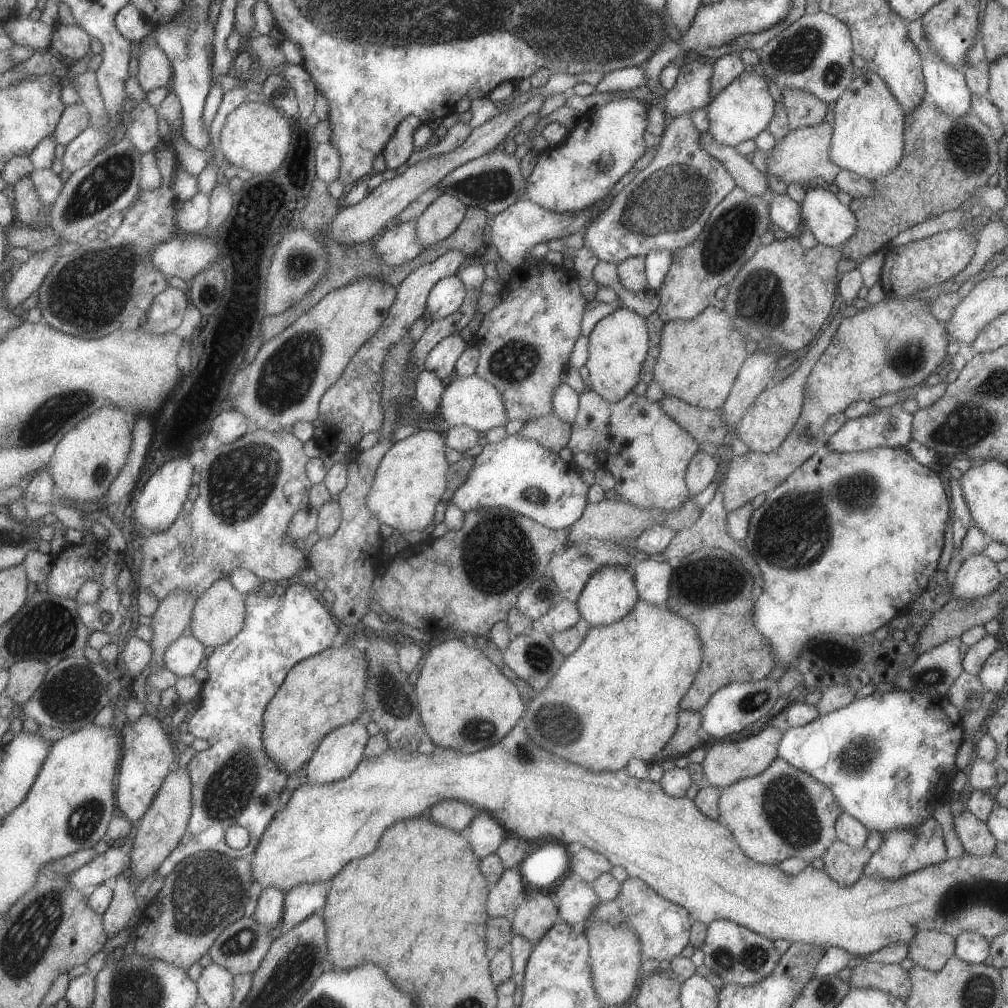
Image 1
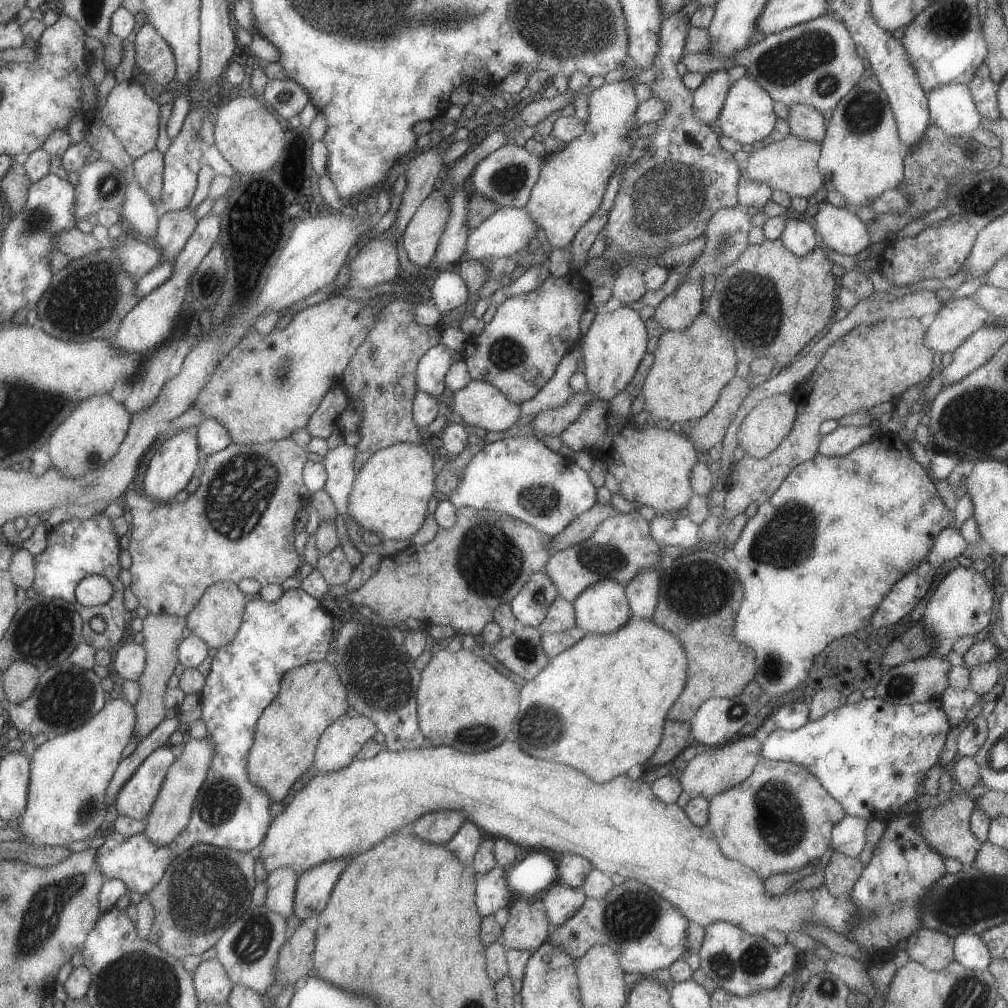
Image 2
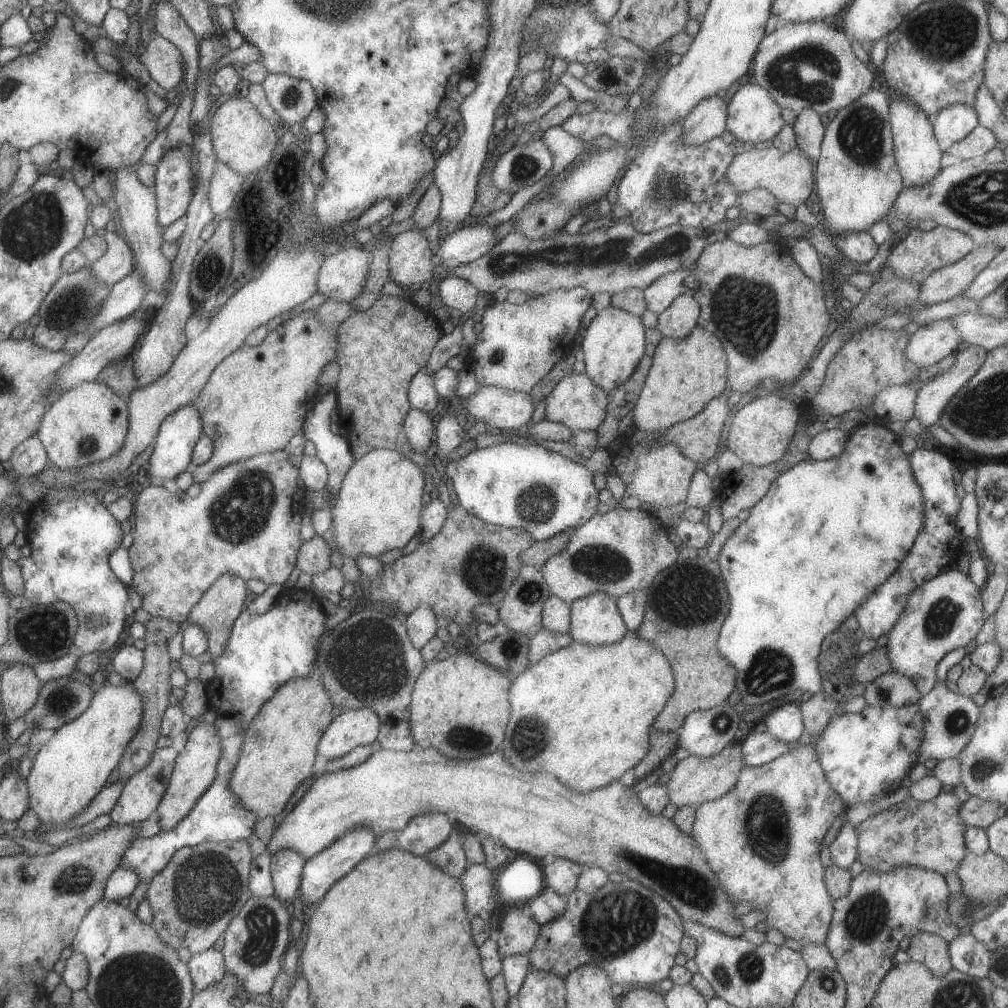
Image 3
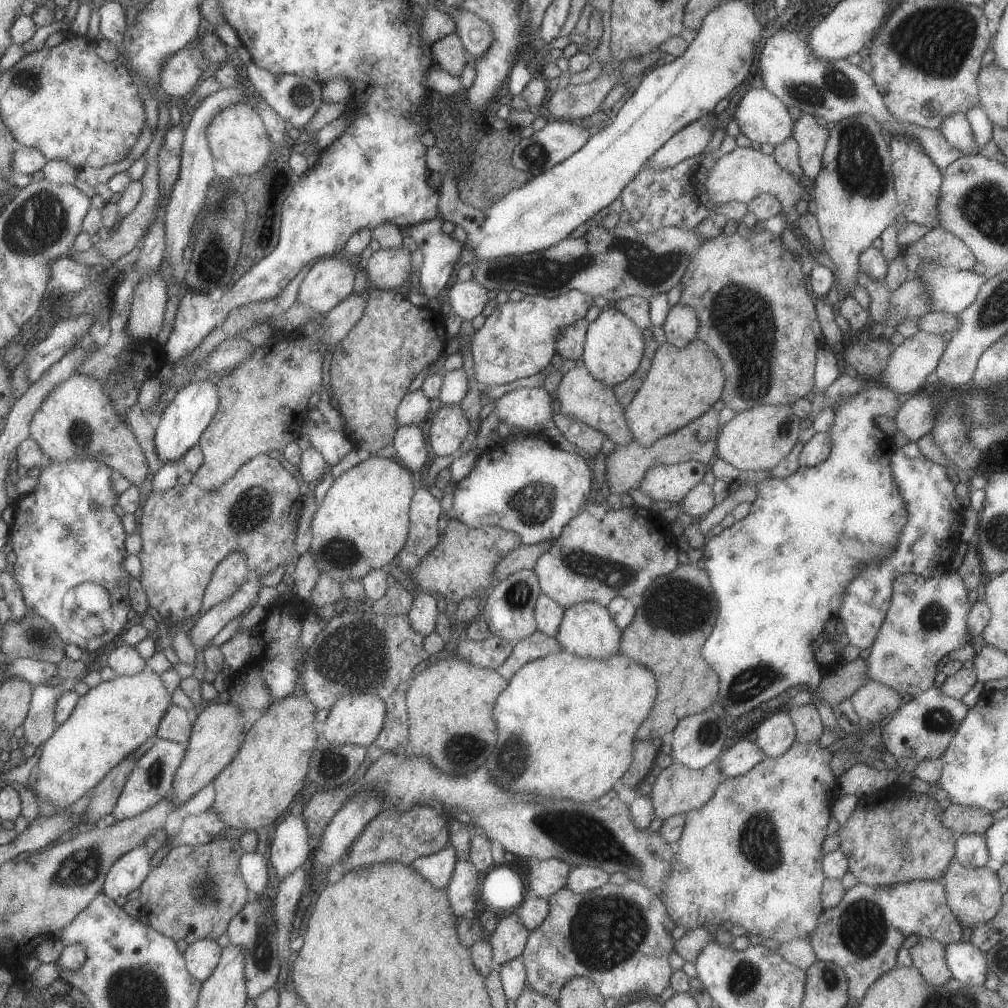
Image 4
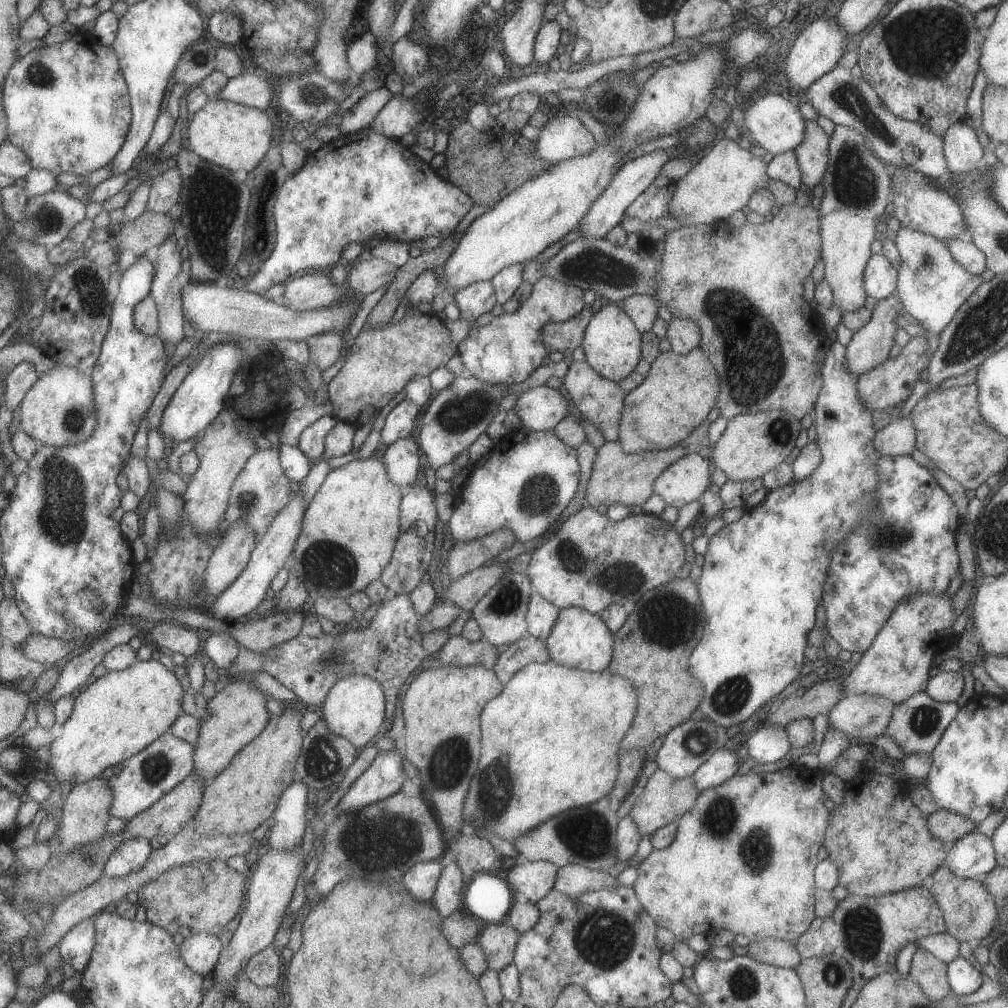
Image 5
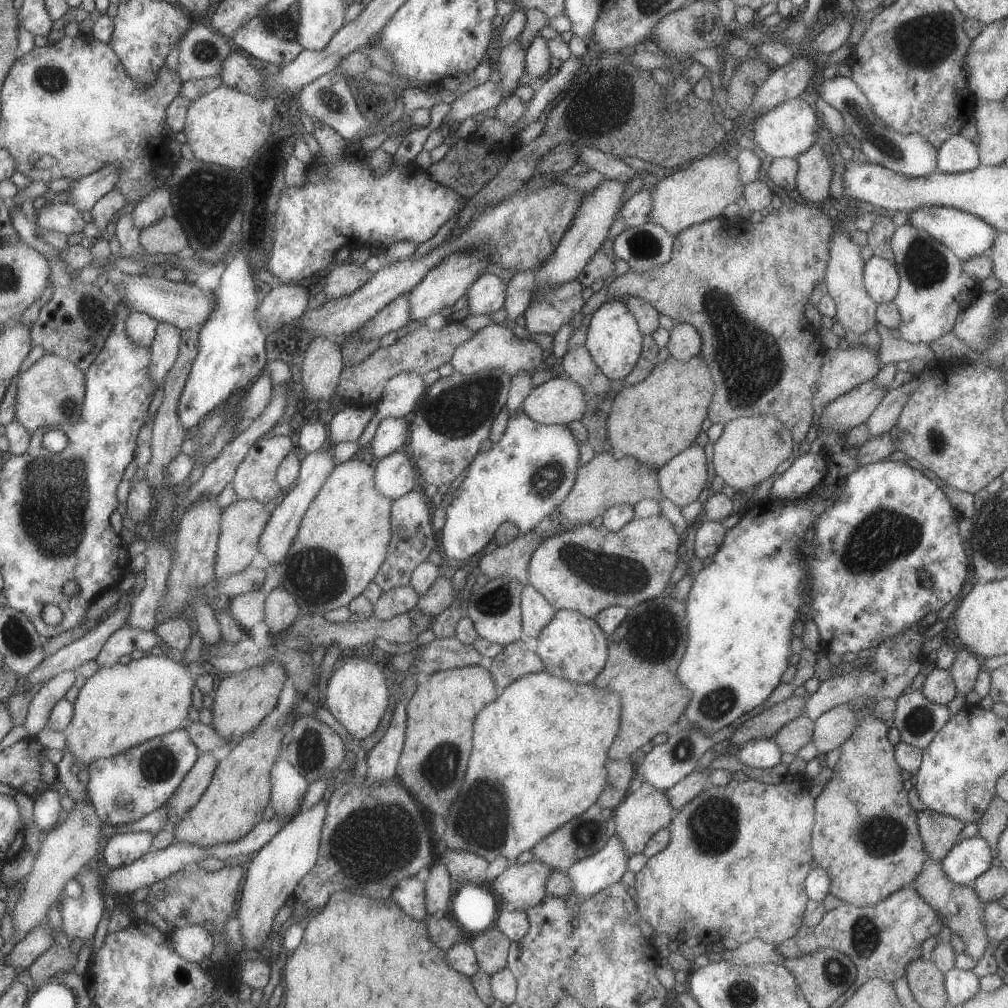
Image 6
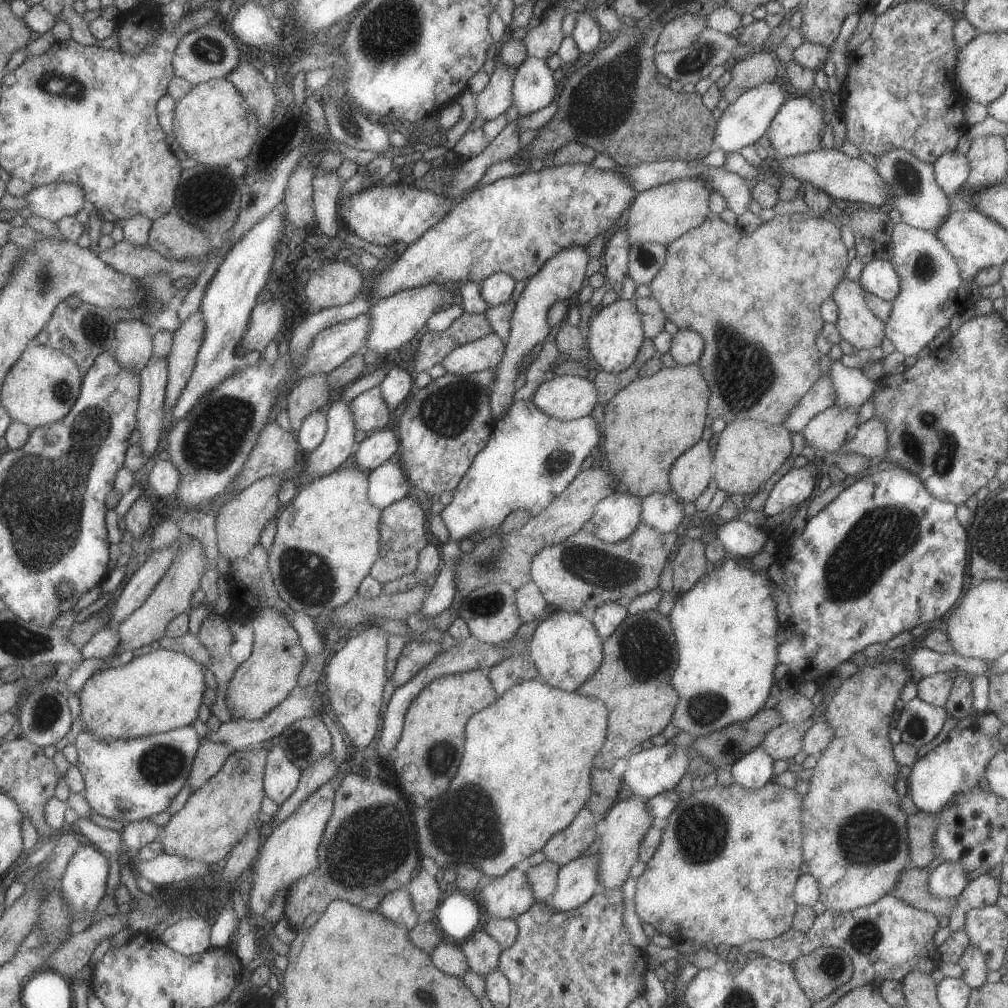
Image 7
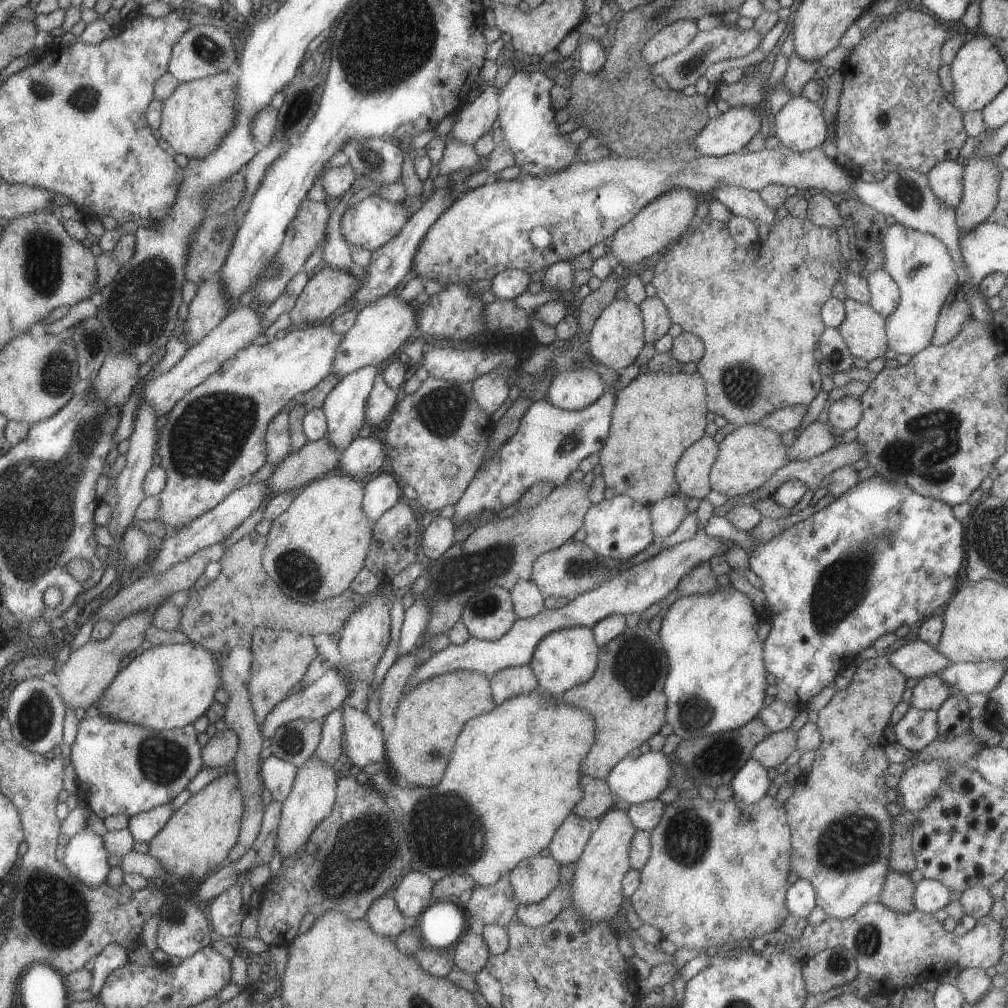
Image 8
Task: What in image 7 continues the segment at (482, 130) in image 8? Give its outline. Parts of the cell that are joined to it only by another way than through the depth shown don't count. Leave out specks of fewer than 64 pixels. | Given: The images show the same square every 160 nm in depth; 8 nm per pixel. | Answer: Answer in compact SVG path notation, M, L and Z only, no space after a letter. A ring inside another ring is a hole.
M496 61L494 71L484 89L476 94L476 116L485 122L494 119L512 104L512 71L501 62Z

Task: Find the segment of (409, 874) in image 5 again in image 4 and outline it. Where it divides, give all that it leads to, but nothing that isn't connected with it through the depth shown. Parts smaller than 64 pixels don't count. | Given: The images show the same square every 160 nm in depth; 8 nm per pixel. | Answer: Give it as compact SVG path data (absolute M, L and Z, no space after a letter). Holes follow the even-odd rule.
M451 844L433 854L419 857L410 864L424 879L427 879L435 888L445 889L449 884L456 852Z

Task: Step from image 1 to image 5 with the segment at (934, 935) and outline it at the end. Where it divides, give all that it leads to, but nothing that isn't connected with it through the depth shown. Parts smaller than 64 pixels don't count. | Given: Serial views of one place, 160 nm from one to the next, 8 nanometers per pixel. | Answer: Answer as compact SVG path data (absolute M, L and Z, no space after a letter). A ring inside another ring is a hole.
M921 947L915 950L910 961L908 975L921 987L927 999L938 1001L948 995L950 986L943 961Z

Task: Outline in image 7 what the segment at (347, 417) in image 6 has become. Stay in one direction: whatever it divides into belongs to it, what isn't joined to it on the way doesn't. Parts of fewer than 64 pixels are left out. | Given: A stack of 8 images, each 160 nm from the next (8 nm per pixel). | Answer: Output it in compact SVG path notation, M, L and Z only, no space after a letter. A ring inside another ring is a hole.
M374 386L358 394L351 400L348 409L355 430L369 432L369 430L383 429L392 412L382 399L379 386Z

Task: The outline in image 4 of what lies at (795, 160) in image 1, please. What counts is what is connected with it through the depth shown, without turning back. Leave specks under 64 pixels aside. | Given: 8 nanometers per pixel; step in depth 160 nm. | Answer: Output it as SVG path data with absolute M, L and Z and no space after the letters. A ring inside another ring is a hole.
M735 147L731 152L718 156L714 165L709 170L704 182L704 189L710 196L714 206L725 204L736 200L748 203L758 194L772 194L780 204L787 223L796 222L798 214L795 211L795 204L800 200L804 188L800 180L793 176L788 170L781 168L774 159L773 154L763 154L751 147Z

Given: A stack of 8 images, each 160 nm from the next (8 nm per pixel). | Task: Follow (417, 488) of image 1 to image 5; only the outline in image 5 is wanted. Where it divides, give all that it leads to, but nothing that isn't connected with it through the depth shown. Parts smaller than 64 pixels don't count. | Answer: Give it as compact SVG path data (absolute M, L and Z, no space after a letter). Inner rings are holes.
M375 456L353 459L334 470L329 470L304 510L300 533L296 538L293 554L293 572L307 589L309 600L317 597L346 599L355 591L363 591L381 573L390 561L399 534L399 505L404 490L389 480L385 465Z

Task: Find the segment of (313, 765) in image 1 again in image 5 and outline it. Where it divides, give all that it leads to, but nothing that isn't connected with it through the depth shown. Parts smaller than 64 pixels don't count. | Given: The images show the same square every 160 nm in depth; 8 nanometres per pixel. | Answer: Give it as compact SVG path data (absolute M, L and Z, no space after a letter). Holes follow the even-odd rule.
M349 675L339 679L326 694L320 709L327 728L359 749L370 746L379 736L384 720L384 692L381 685L367 675Z

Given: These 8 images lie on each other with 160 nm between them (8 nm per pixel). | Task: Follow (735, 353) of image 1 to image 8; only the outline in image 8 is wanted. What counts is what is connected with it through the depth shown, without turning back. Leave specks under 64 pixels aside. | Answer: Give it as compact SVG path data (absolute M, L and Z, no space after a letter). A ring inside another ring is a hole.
M677 370L674 373L665 371L640 371L624 388L614 396L614 407L611 413L608 437L598 452L598 462L602 467L604 478L604 498L625 495L643 506L649 506L662 498L679 495L674 468L681 453L699 440L707 424L706 390L701 375L695 371L687 374Z

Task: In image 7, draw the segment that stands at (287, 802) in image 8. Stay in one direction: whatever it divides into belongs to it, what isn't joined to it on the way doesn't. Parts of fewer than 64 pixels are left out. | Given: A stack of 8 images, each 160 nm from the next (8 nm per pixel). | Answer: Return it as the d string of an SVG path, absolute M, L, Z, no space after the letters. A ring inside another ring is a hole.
M328 782L317 787L282 823L279 823L261 840L262 845L253 862L248 909L255 924L263 924L263 912L271 904L273 894L279 889L289 888L293 881L306 875L318 865L317 847L322 842L322 834L329 820L334 790Z

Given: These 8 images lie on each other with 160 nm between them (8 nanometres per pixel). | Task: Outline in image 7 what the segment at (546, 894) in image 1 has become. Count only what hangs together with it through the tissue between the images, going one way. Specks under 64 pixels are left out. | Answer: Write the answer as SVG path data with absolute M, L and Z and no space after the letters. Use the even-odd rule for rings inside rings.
M483 927L474 930L461 946L462 953L468 962L468 968L483 977L497 968L502 949Z

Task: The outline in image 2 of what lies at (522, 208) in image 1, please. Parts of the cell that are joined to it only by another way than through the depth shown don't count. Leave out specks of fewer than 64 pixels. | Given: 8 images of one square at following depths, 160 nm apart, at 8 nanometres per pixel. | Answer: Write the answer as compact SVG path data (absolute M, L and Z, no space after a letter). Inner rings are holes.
M525 207L497 208L477 228L471 229L466 238L466 253L471 259L482 261L487 257L513 257L535 237L538 224Z

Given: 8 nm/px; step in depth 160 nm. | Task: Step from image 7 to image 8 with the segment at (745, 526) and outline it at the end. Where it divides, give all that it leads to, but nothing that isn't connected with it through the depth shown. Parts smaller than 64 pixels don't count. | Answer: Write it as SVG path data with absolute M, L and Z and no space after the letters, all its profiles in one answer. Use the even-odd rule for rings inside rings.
M877 474L861 481L855 486L840 494L833 502L804 520L785 529L777 536L761 542L759 538L752 537L753 548L748 552L748 565L759 578L762 585L762 592L765 595L771 614L771 628L766 640L763 643L762 657L767 672L775 676L776 694L773 696L778 701L795 705L798 710L806 708L806 702L818 694L824 686L827 686L835 675L847 664L851 663L858 651L865 650L871 643L887 632L895 632L903 624L911 627L923 618L929 618L941 611L945 604L953 596L957 582L957 570L963 562L963 526L951 513L951 507L943 501L931 497L924 497L911 490L907 485L900 485L895 481L887 481Z

